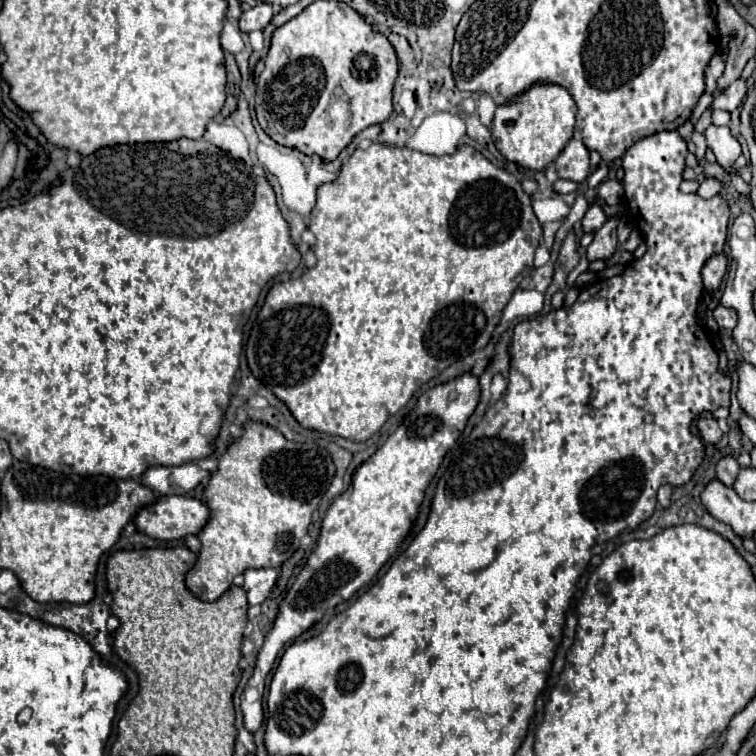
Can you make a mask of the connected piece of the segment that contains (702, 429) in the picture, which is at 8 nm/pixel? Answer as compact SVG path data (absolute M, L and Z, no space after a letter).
M700 418L700 420L696 422L696 426L698 426L700 436L702 436L706 442L710 442L710 444L718 444L718 442L720 442L722 430L718 428L718 424L716 424L714 418Z

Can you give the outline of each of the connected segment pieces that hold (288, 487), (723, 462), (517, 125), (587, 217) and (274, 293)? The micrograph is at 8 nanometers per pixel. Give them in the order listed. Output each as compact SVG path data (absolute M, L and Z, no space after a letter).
M248 420L242 436L230 442L204 486L204 502L210 508L210 518L196 534L200 540L200 552L194 568L186 574L186 588L196 598L212 602L218 600L232 586L234 576L242 574L246 568L280 568L300 546L300 540L312 522L312 512L328 490L334 472L334 462L324 448L290 442L272 426Z
M724 456L724 458L720 458L716 462L716 476L726 486L732 486L732 482L736 480L738 470L740 470L740 466L738 466L738 462L736 462L734 456Z
M534 84L514 102L498 106L492 122L492 138L498 152L528 170L544 170L552 164L572 138L576 124L576 104L568 90L556 84Z
M592 204L592 206L588 208L588 212L584 214L584 218L582 218L582 230L584 230L584 232L596 232L606 220L608 220L608 218L606 218L604 210L602 210L600 206Z
M370 144L364 150L358 148L340 168L338 178L318 188L316 206L308 216L308 230L316 236L312 252L318 262L300 278L278 282L268 290L246 340L246 360L254 378L258 378L276 394L278 400L288 406L302 428L342 436L354 442L366 442L392 414L406 406L406 402L420 390L422 384L438 376L456 360L484 348L490 342L492 330L502 318L504 306L512 298L514 290L522 284L522 280L526 280L534 270L532 260L542 236L542 226L532 212L532 200L522 190L520 182L506 170L490 164L472 146L462 146L456 154L450 156L430 156L418 150L396 146L390 148L384 144Z

